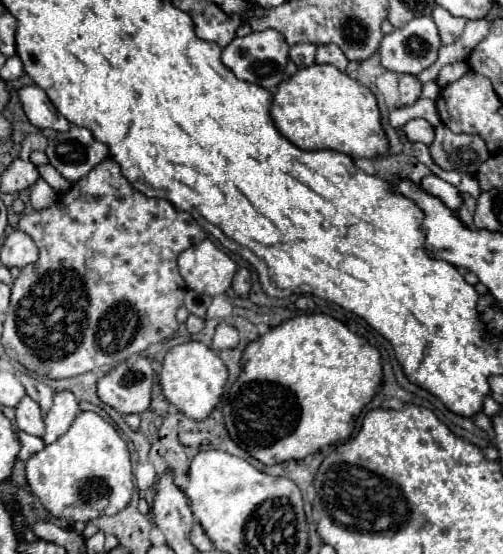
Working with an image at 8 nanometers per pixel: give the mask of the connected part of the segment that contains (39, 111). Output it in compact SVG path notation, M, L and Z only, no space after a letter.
M23 86L19 90L19 98L23 104L23 110L27 114L27 118L37 126L37 128L53 128L53 130L69 130L69 120L63 118L55 106L51 104L51 100L47 98L47 94L39 88L39 86Z

